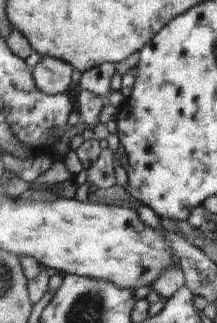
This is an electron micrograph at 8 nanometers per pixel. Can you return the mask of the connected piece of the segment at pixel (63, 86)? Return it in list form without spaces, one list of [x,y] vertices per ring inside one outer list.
[[[47,56],[34,68],[34,76],[44,92],[64,94],[73,83],[75,67],[61,58]]]

